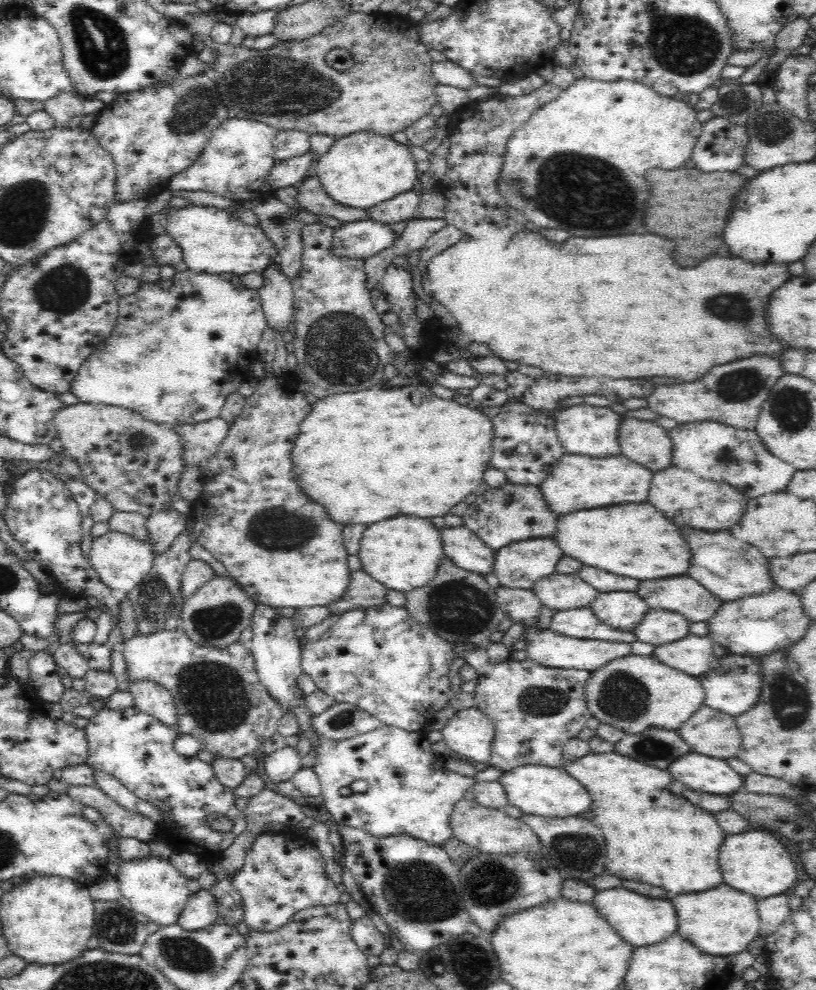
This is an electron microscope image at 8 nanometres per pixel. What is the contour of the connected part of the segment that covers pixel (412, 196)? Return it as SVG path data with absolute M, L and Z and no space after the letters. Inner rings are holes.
M416 189L398 194L390 200L368 208L366 219L386 225L409 221L414 218L416 209L419 208L420 197Z

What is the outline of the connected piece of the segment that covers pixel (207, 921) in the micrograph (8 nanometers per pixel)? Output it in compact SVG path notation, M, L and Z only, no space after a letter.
M201 889L189 896L175 923L186 931L197 931L212 925L218 916L216 899L210 891Z

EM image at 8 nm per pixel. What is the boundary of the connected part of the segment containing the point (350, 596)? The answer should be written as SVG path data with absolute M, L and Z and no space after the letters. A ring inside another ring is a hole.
M352 572L346 592L330 604L329 610L339 616L354 609L367 609L386 603L386 590L380 582L374 582L366 572Z

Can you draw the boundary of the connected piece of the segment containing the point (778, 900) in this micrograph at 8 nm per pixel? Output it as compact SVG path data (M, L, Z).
M782 893L763 899L757 898L757 900L756 908L760 919L758 934L766 937L771 932L774 932L791 913L788 908L789 897L788 893Z

